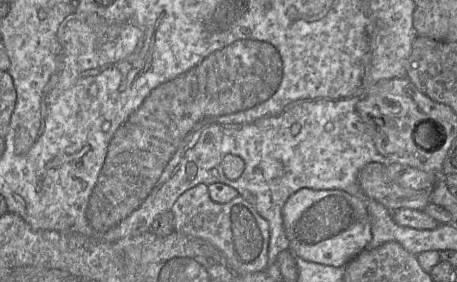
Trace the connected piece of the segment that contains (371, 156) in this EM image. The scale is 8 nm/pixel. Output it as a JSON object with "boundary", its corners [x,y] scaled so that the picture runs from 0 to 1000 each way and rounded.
{"boundary":[[[764,344],[737,351],[733,376],[724,358],[698,362],[685,355],[667,355],[639,369],[632,383],[637,394],[654,394],[663,418],[597,422],[589,415],[580,433],[580,461],[600,457],[602,496],[584,504],[591,518],[586,543],[567,543],[567,557],[558,564],[558,603],[547,621],[538,621],[525,642],[501,642],[501,656],[516,670],[527,699],[538,706],[560,748],[586,787],[591,812],[591,844],[586,872],[586,943],[604,929],[606,908],[632,883],[632,855],[626,840],[617,741],[630,702],[659,670],[678,674],[746,674],[761,688],[783,699],[796,716],[799,688],[794,684],[786,645],[783,621],[792,596],[807,578],[851,582],[849,571],[825,535],[816,486],[812,482],[812,450],[803,447],[794,422],[775,390],[775,355],[757,362]]]}

